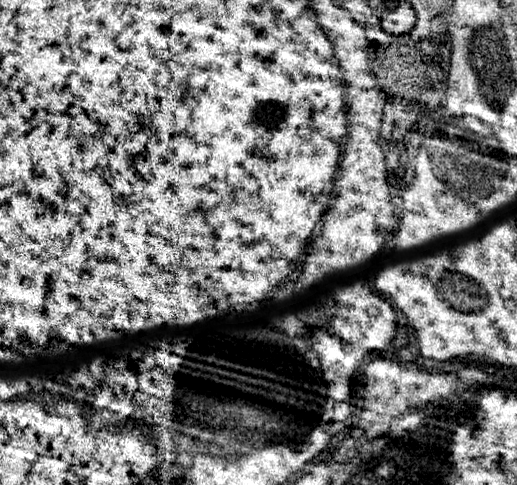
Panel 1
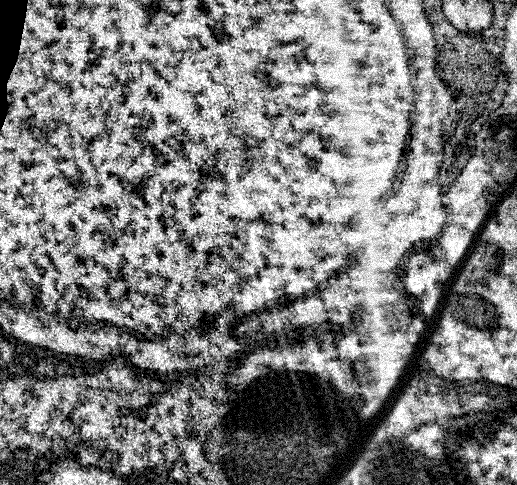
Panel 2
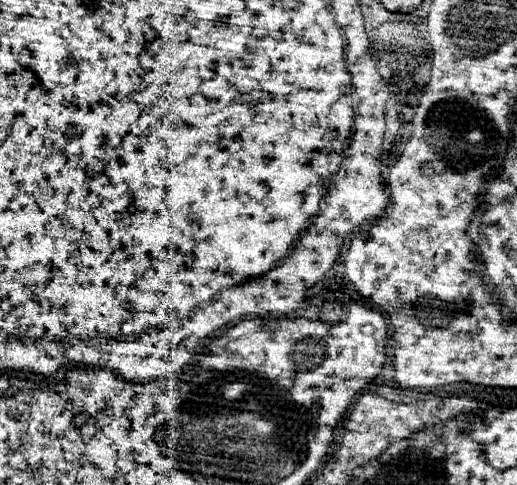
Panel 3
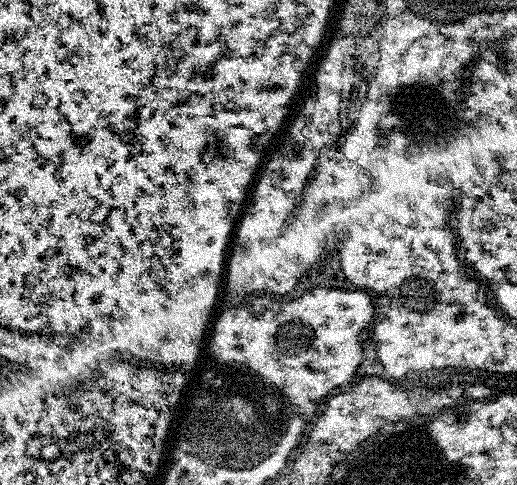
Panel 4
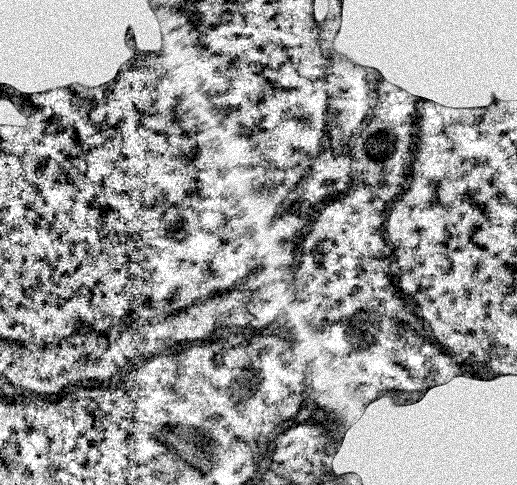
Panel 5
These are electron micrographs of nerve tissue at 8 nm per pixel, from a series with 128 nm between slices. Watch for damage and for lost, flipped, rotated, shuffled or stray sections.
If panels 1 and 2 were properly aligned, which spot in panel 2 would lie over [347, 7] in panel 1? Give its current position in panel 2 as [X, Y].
[415, 3]

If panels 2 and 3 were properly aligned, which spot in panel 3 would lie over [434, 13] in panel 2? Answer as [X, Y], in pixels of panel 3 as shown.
[362, 3]

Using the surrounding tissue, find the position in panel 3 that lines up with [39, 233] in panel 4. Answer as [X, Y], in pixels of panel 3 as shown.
[33, 246]

